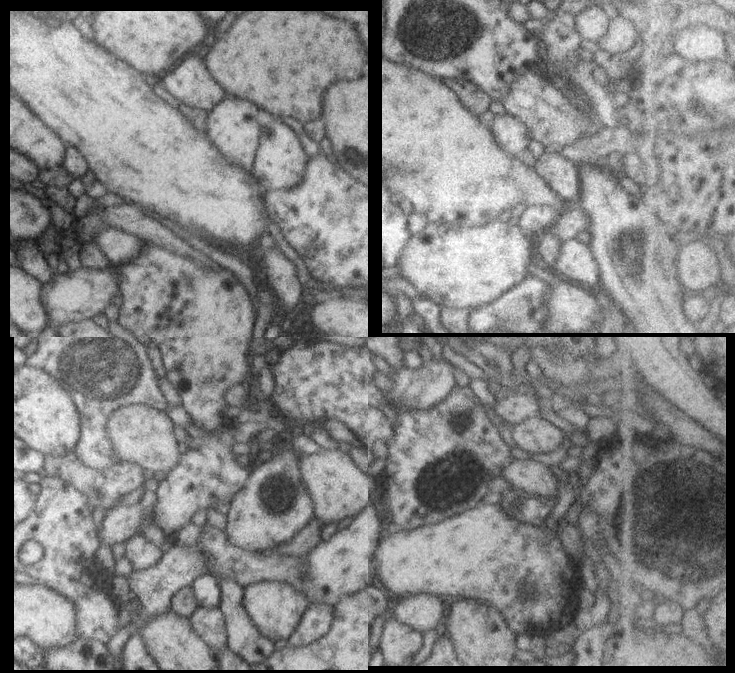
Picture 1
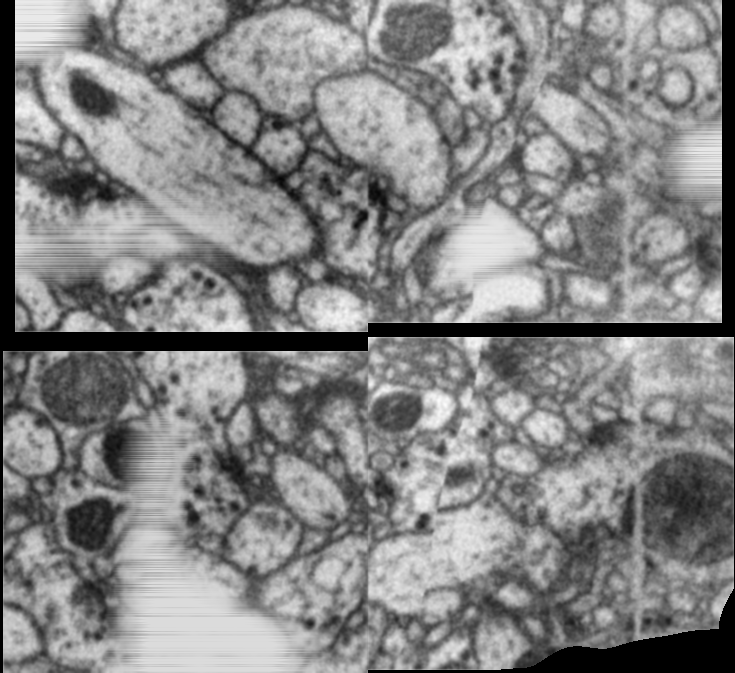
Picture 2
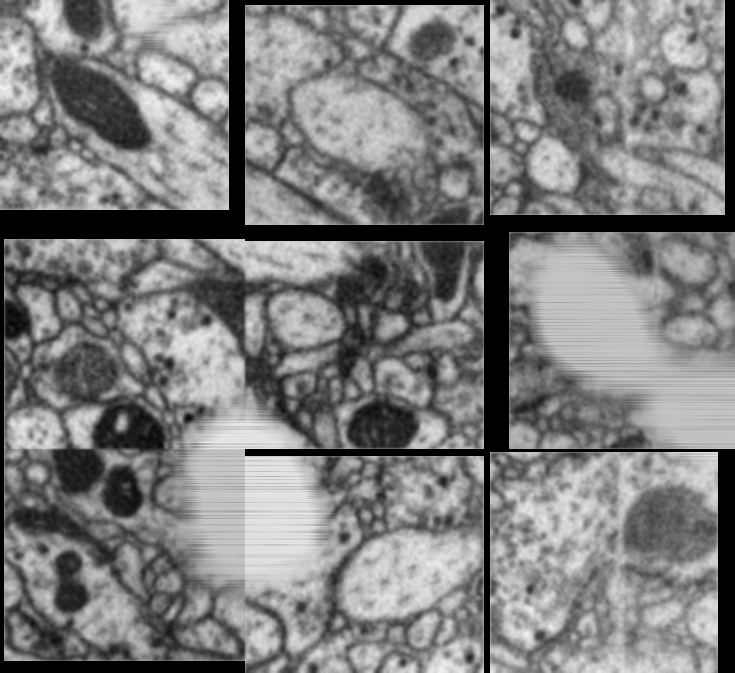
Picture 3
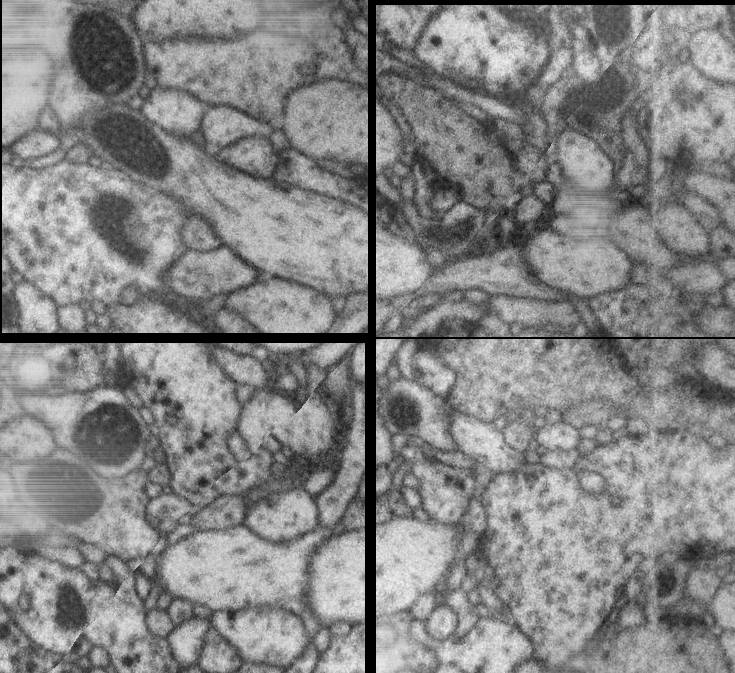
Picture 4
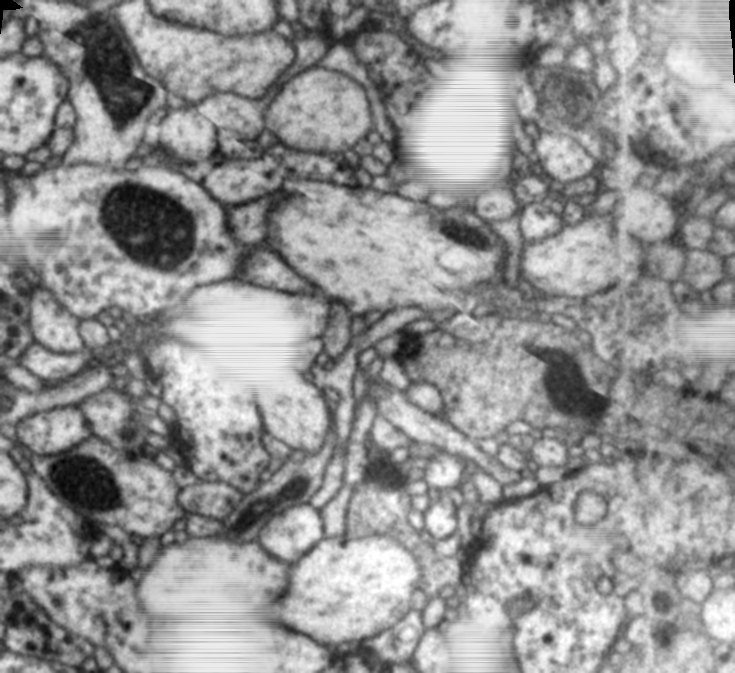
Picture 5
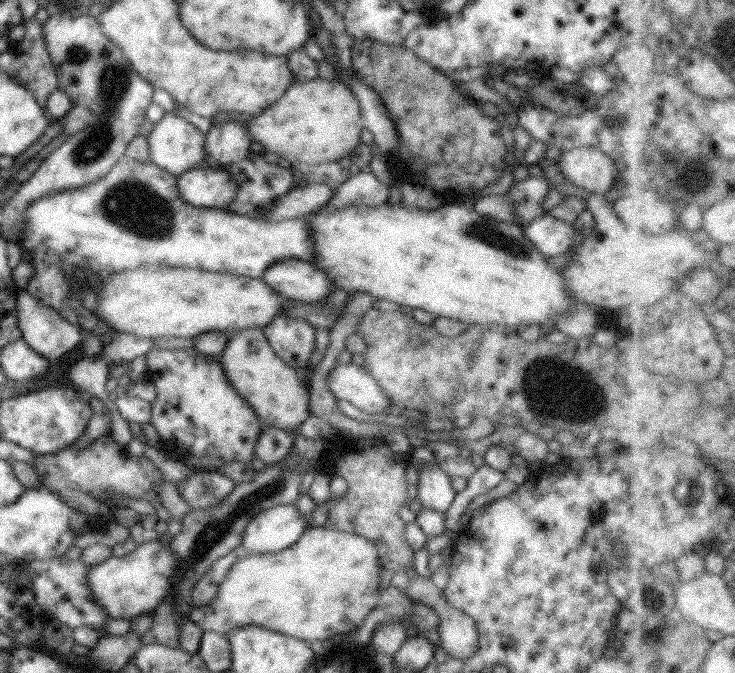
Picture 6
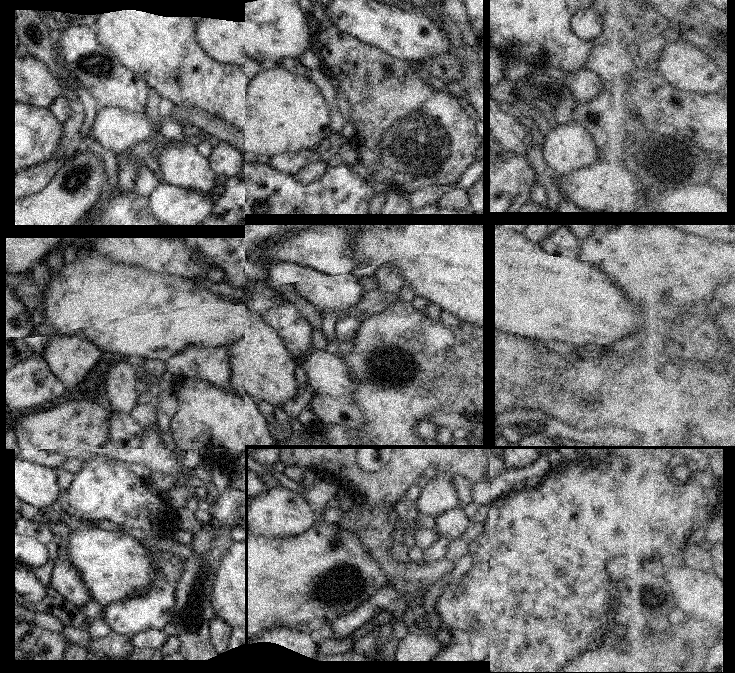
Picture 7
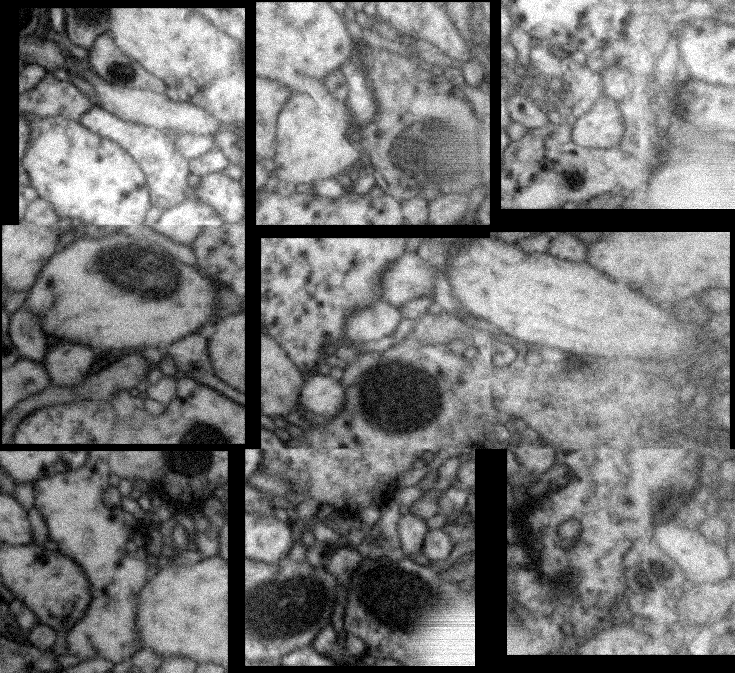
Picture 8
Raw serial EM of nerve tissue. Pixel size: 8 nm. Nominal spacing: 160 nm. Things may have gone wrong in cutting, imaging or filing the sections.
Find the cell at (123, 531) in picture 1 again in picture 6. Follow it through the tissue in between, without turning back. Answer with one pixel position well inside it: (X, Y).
(203, 490)

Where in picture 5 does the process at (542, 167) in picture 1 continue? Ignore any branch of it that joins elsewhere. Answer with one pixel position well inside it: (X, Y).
(561, 157)

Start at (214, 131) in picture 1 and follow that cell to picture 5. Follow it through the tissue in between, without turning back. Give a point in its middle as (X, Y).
(226, 117)

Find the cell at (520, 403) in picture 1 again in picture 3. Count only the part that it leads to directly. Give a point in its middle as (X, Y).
(521, 437)

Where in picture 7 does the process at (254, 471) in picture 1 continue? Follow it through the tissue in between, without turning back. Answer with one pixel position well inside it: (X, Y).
(282, 512)

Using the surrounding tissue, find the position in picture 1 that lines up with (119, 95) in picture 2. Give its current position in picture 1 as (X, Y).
(117, 100)

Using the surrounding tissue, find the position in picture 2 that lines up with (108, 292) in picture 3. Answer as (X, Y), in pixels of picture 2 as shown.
(116, 284)

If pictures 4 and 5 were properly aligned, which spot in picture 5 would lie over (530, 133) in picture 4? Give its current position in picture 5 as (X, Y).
(520, 110)

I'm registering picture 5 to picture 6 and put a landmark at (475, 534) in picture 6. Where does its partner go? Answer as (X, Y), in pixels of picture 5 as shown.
(486, 542)

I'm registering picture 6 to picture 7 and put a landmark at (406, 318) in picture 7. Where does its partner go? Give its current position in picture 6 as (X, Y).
(401, 323)

